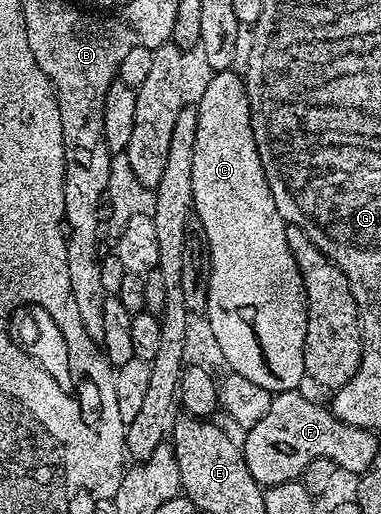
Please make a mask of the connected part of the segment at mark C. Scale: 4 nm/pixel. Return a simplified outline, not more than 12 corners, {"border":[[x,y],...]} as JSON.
{"border":[[246,81],[196,101],[204,319],[272,394],[306,375],[306,292]]}

